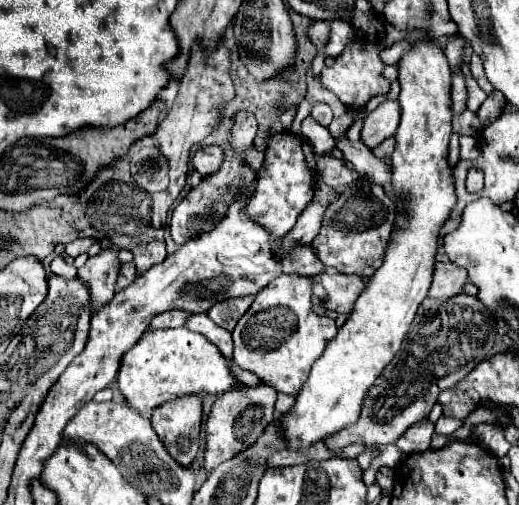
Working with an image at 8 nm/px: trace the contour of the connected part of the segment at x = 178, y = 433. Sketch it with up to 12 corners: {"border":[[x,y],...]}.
{"border":[[201,397],[151,413],[155,433],[181,467],[197,455]]}

